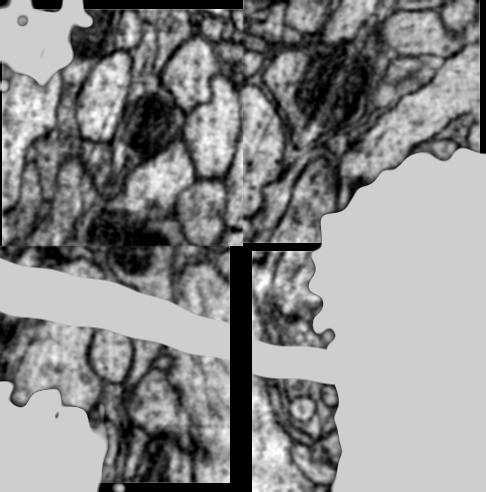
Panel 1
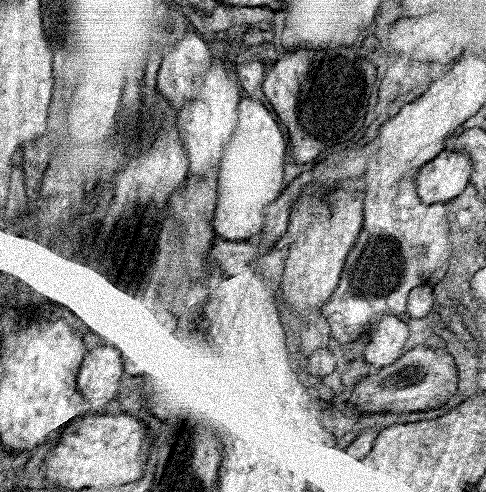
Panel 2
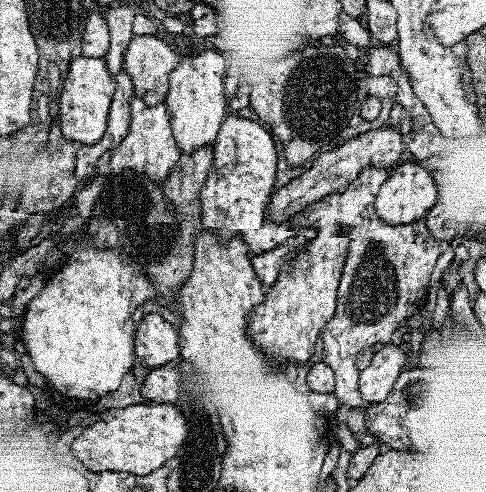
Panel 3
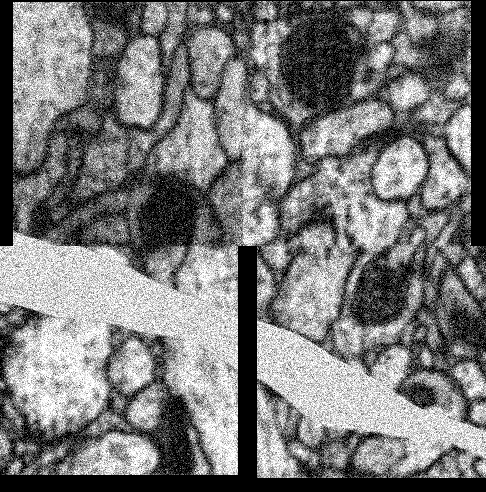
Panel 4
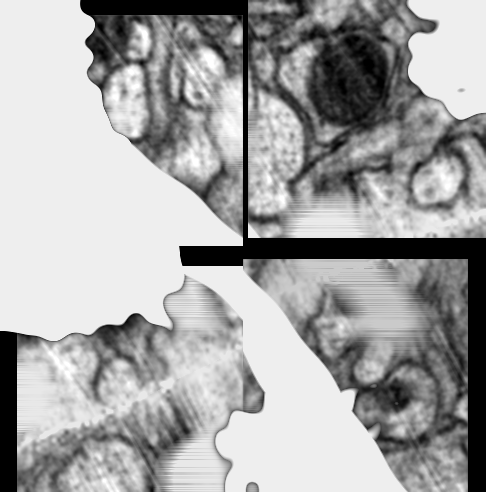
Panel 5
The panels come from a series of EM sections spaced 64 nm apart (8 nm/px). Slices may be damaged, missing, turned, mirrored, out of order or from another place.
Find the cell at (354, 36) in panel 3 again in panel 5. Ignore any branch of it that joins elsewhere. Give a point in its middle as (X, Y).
(370, 7)

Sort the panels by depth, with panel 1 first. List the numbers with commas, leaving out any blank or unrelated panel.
1, 2, 5, 4, 3

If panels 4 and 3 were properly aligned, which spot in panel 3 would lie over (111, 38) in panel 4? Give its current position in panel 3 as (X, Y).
(55, 61)

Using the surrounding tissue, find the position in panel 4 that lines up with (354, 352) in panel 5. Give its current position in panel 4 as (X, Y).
(370, 357)

